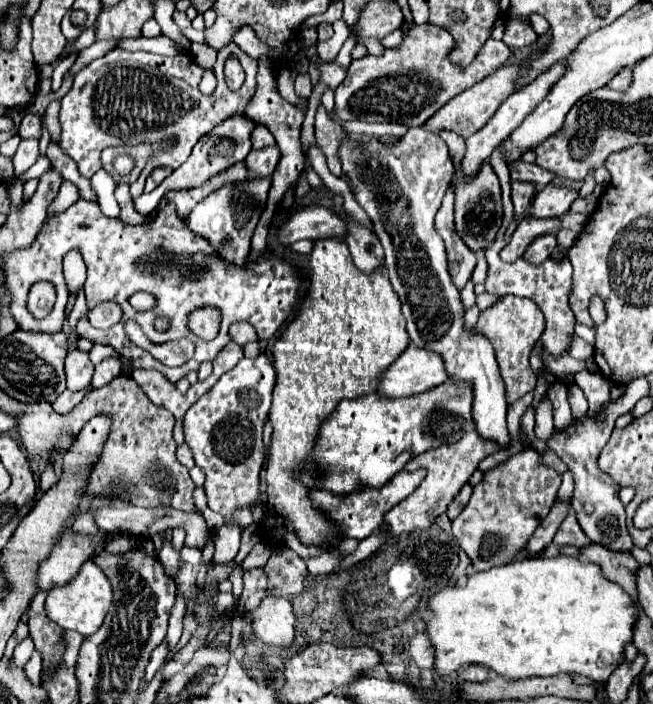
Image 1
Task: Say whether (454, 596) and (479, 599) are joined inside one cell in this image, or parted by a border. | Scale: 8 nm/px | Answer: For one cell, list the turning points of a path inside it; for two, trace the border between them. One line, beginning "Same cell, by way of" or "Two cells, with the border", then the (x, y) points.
Same cell, by way of (466, 596)

